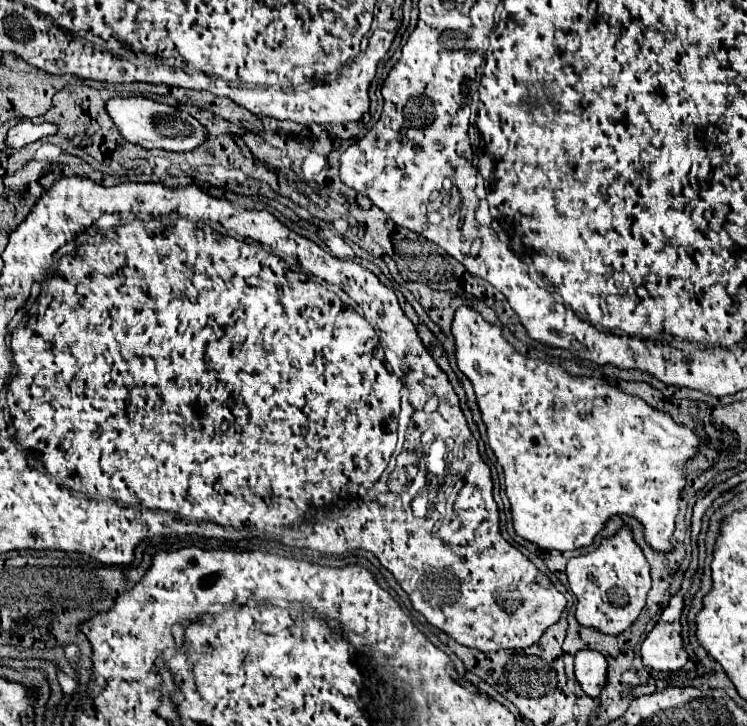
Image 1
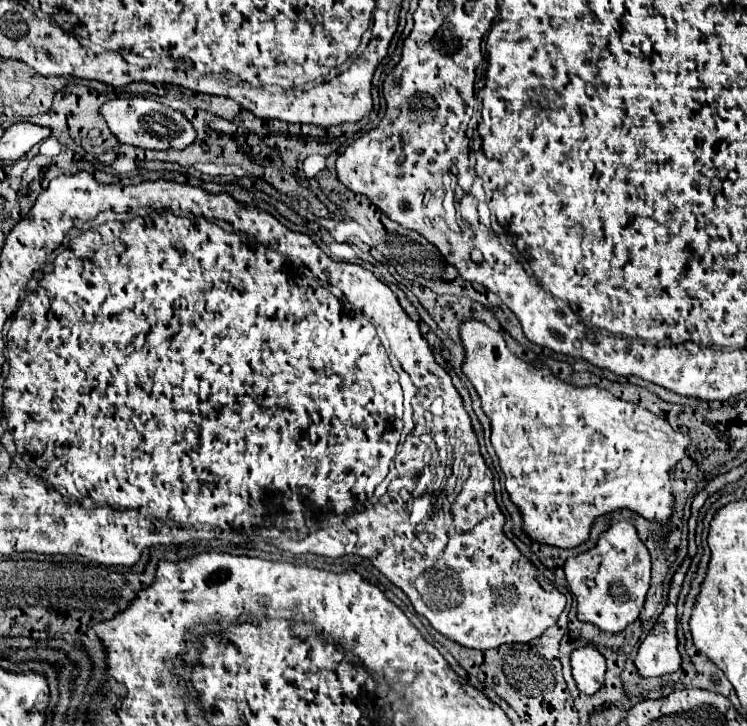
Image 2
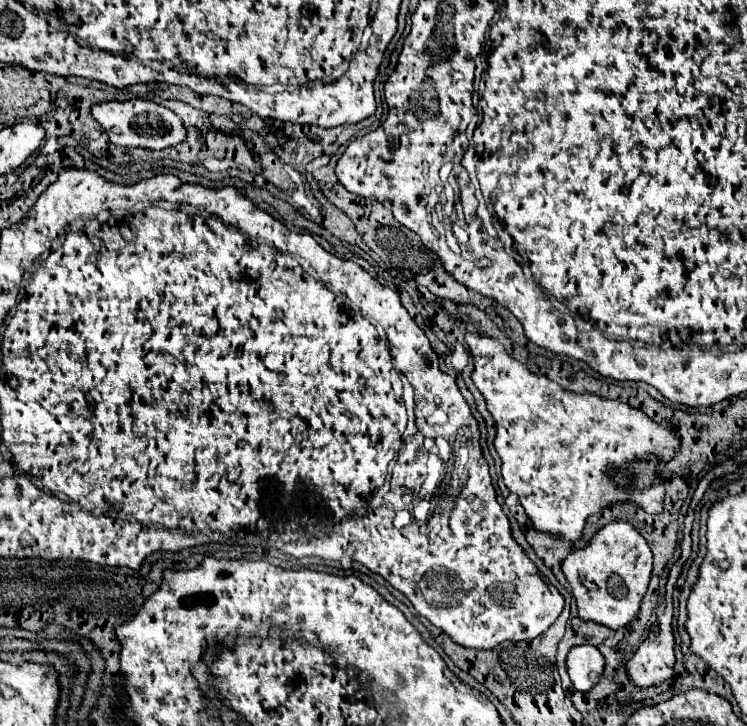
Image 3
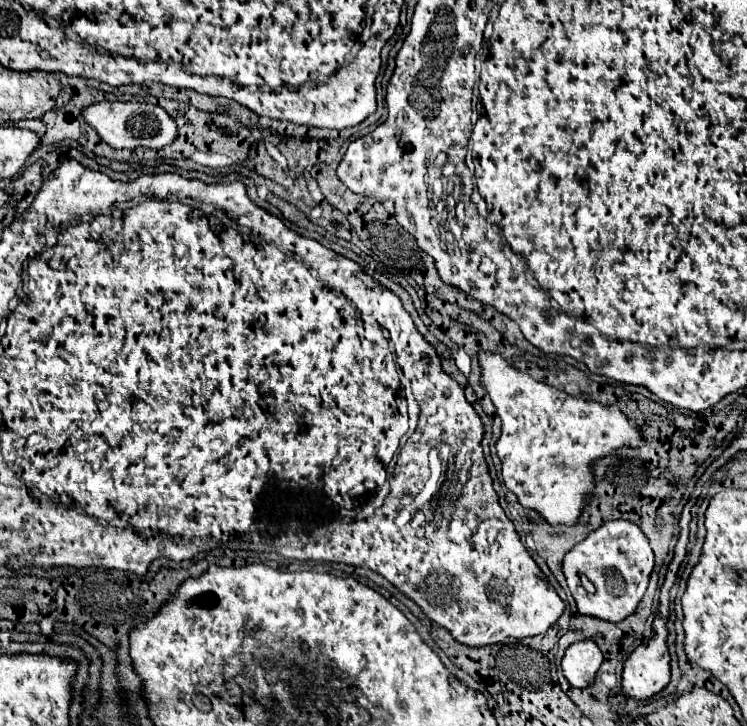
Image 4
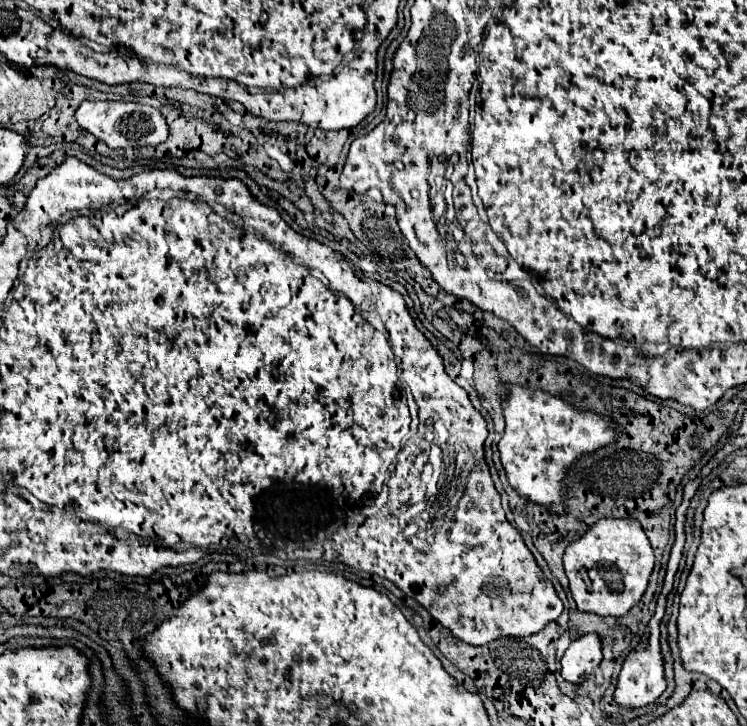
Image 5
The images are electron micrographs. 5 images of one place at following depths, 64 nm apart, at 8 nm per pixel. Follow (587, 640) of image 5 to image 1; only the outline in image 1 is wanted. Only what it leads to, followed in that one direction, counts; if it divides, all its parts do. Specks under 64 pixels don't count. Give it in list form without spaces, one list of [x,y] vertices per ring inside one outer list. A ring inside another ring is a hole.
[[[580,650],[574,658],[574,672],[580,688],[596,698],[606,682],[606,658],[596,650]]]

